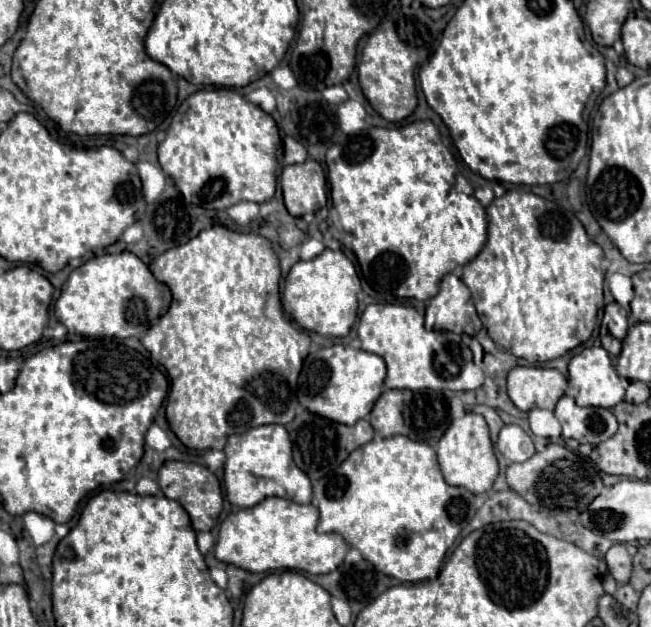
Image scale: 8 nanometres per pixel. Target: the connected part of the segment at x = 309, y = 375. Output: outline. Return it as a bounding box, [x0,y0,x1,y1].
[298,345,386,425]

